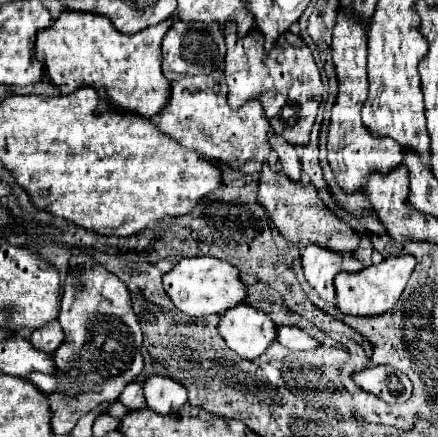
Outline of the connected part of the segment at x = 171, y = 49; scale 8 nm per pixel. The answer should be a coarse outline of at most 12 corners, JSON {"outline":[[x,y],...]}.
{"outline":[[176,20],[162,40],[170,82],[222,70],[218,24]]}

